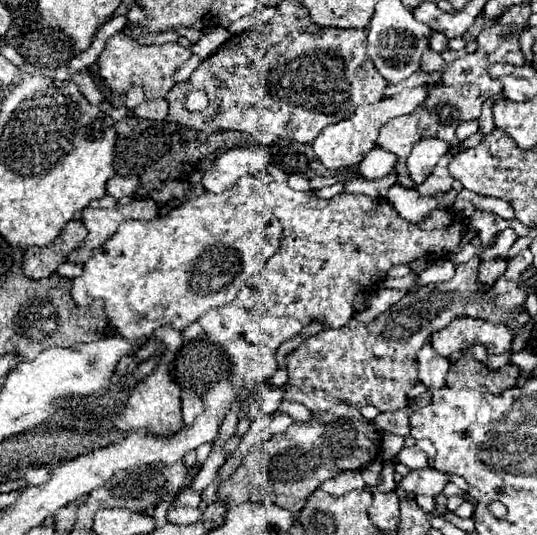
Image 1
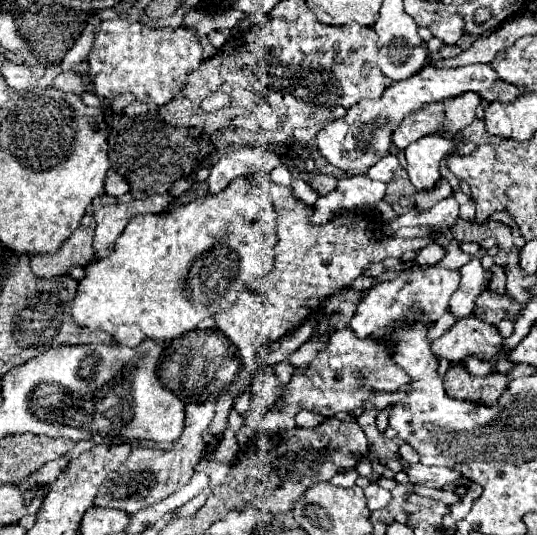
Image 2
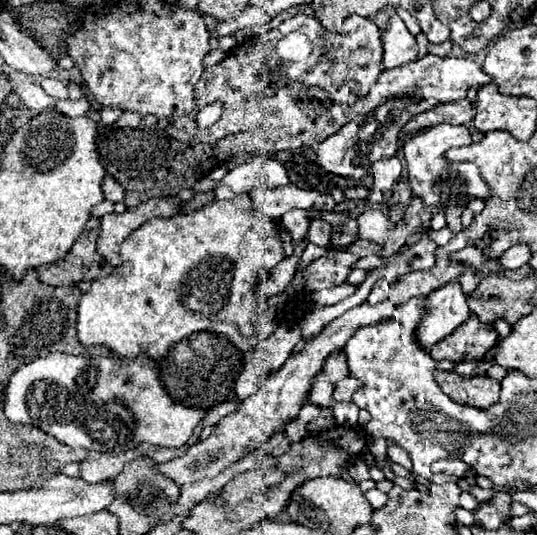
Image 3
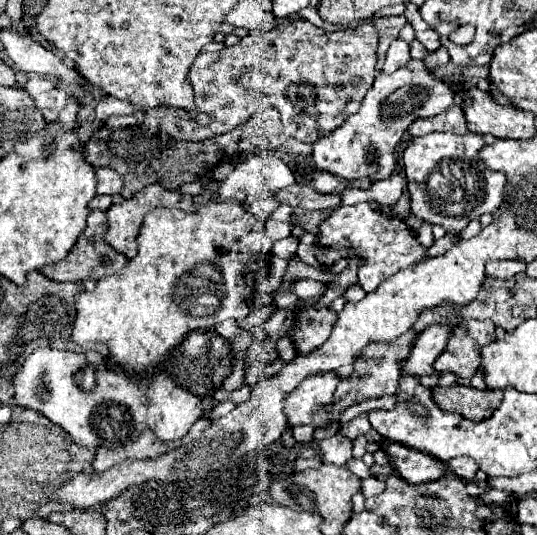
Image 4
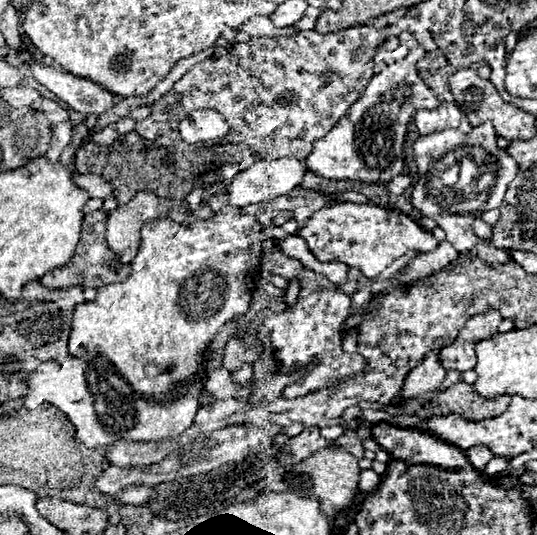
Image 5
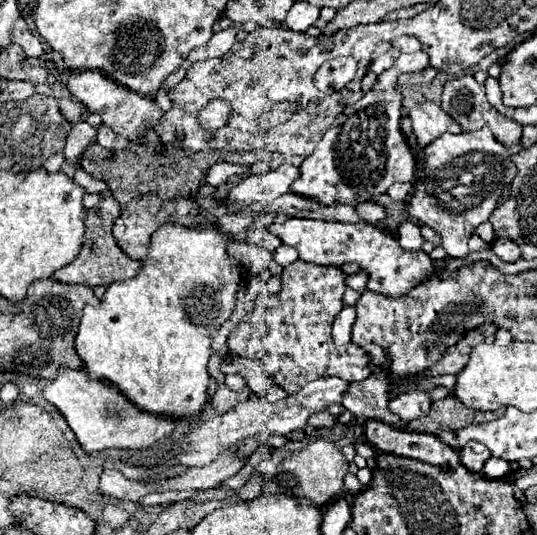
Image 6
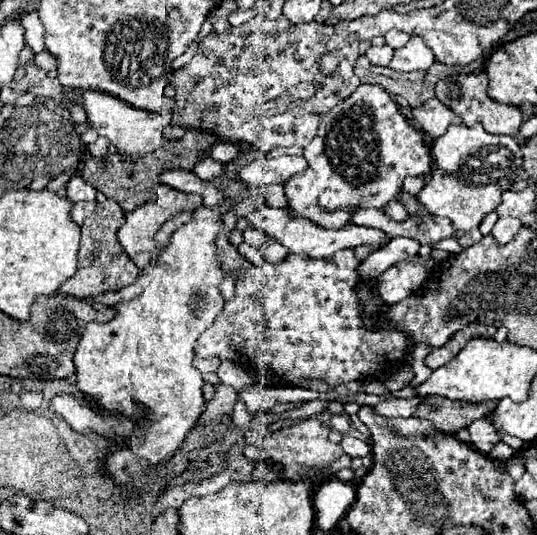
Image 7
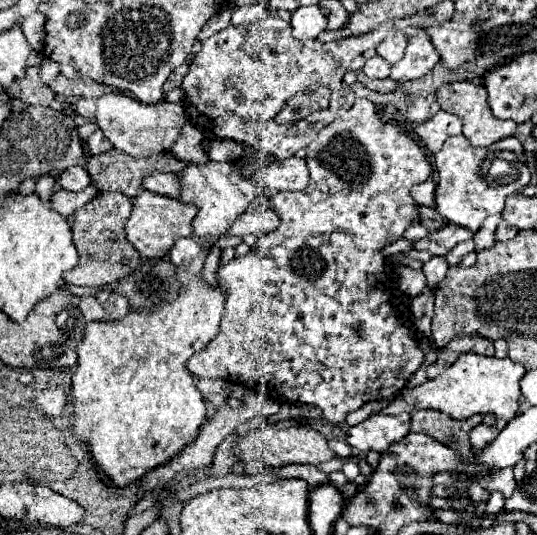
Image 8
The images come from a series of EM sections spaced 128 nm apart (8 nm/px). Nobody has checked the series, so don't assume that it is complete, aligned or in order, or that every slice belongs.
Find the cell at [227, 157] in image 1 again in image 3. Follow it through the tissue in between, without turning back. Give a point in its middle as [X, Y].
[263, 171]

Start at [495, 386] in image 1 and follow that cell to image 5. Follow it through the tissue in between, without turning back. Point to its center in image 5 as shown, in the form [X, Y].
[460, 399]

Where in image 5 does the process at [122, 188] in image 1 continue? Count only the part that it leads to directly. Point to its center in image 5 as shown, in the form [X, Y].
[97, 188]

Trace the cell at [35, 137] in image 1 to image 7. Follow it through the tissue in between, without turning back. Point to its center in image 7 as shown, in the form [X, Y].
[26, 246]

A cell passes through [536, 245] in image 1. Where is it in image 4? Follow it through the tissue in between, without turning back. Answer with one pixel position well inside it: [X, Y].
[495, 269]

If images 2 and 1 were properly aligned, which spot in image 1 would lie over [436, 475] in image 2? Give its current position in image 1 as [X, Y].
[441, 479]

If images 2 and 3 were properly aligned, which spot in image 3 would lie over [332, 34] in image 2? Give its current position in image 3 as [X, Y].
[334, 40]

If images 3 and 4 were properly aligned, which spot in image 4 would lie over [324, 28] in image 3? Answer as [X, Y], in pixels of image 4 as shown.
[322, 22]

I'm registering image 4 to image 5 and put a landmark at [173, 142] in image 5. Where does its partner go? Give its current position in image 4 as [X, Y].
[179, 137]

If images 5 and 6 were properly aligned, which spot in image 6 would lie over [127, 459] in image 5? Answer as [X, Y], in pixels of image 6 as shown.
[125, 466]

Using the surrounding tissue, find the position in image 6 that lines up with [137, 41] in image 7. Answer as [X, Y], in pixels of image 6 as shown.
[141, 30]

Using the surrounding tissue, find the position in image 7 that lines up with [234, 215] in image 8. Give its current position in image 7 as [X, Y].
[234, 206]

